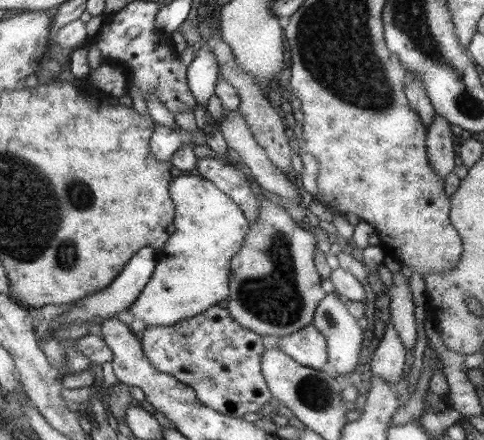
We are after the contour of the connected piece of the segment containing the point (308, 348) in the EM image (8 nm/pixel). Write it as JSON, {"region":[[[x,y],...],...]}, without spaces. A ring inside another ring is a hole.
{"region":[[[306,325],[296,332],[281,336],[276,343],[284,354],[292,360],[314,370],[328,370],[328,350],[326,338],[315,326]]]}

